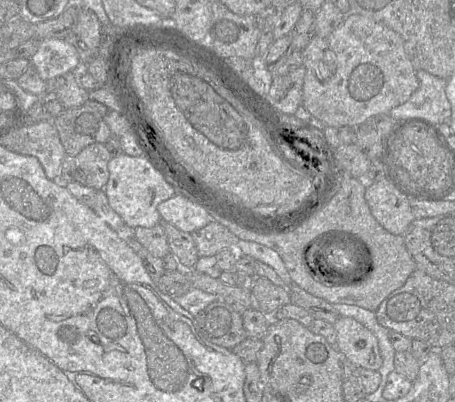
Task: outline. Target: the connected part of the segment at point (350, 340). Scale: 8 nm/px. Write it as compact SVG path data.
M339 316L333 324L336 349L344 360L358 368L378 371L382 366L379 343L375 334L352 317Z

